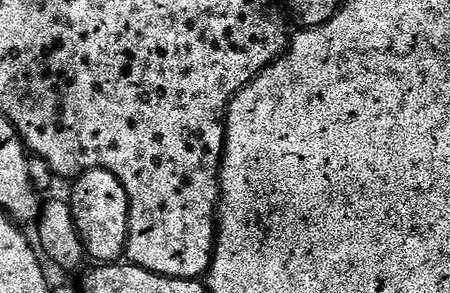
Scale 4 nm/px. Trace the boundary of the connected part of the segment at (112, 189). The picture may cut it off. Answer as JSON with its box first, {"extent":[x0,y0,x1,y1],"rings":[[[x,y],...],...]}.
{"extent":[70,168,128,264],"rings":[[[95,168],[75,177],[73,184],[70,203],[85,253],[100,264],[119,261],[128,246],[128,195],[122,182],[114,174]]]}

